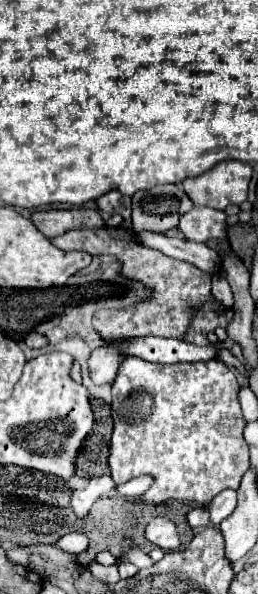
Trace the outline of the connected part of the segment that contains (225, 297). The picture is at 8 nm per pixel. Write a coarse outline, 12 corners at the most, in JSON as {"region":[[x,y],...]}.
{"region":[[220,275],[212,277],[212,295],[226,309],[234,305],[230,285]]}

